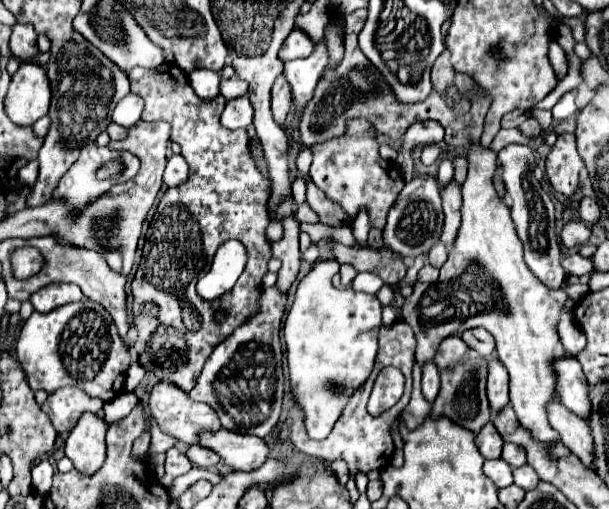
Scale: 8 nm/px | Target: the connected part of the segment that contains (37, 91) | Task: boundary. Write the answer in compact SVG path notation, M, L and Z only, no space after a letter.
M21 63L11 77L9 93L5 97L5 111L17 125L33 125L49 111L51 89L47 73L41 65Z

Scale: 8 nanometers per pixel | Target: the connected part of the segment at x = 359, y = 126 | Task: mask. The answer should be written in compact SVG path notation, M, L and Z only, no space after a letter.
M351 119L347 121L347 127L349 129L345 137L331 139L313 147L313 163L309 175L313 183L323 189L331 201L339 203L351 217L357 215L359 207L367 207L371 225L383 229L387 211L391 209L391 203L397 199L405 181L395 163L381 159L373 127L367 123L367 119Z

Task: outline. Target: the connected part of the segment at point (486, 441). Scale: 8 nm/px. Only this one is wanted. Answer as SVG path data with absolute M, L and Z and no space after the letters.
M487 423L479 433L477 433L477 439L475 439L481 455L485 459L499 459L501 457L501 449L503 449L503 437L499 435L499 431L495 431L495 425L493 423Z

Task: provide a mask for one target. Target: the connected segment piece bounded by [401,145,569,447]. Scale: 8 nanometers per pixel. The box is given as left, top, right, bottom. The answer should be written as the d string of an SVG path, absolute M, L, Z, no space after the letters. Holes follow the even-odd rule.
M483 145L467 147L465 159L469 171L461 187L461 227L453 249L435 283L417 283L413 287L413 295L405 299L401 315L415 331L415 359L421 365L433 359L439 343L449 335L461 335L473 327L485 327L493 333L497 355L511 377L511 407L521 427L531 433L531 439L553 447L559 443L559 433L549 425L547 403L559 403L559 395L555 395L555 371L551 371L551 363L559 355L569 355L557 331L561 309L569 297L563 289L555 291L539 283L523 261L523 245L517 239L519 235L515 235L511 209L499 199L493 185L497 153ZM471 265L479 265L481 269L469 269ZM483 301L503 301L505 311L493 309L483 313Z

